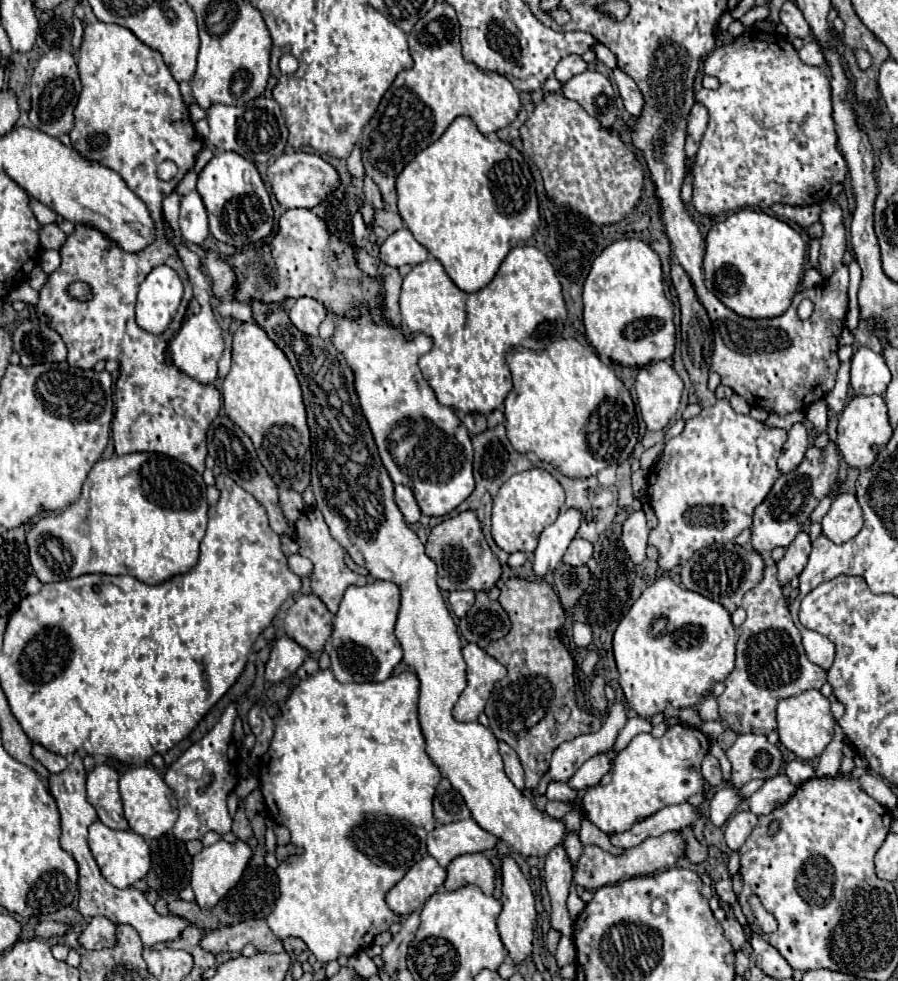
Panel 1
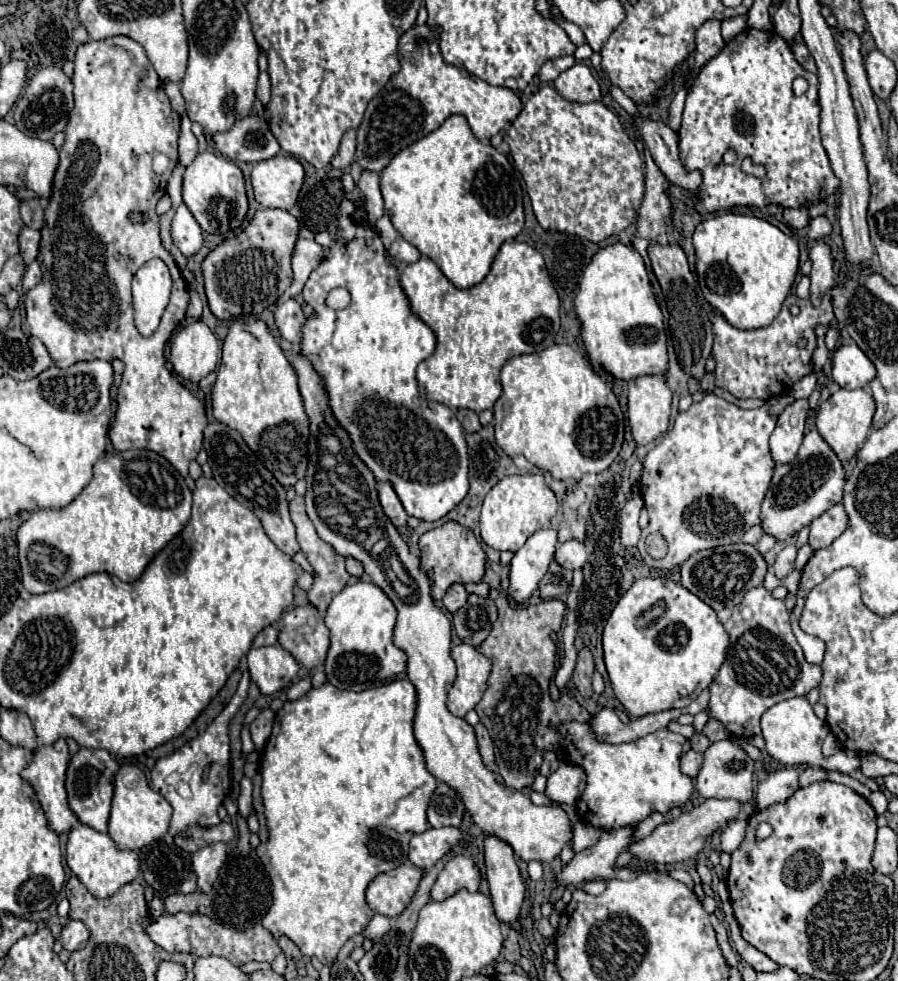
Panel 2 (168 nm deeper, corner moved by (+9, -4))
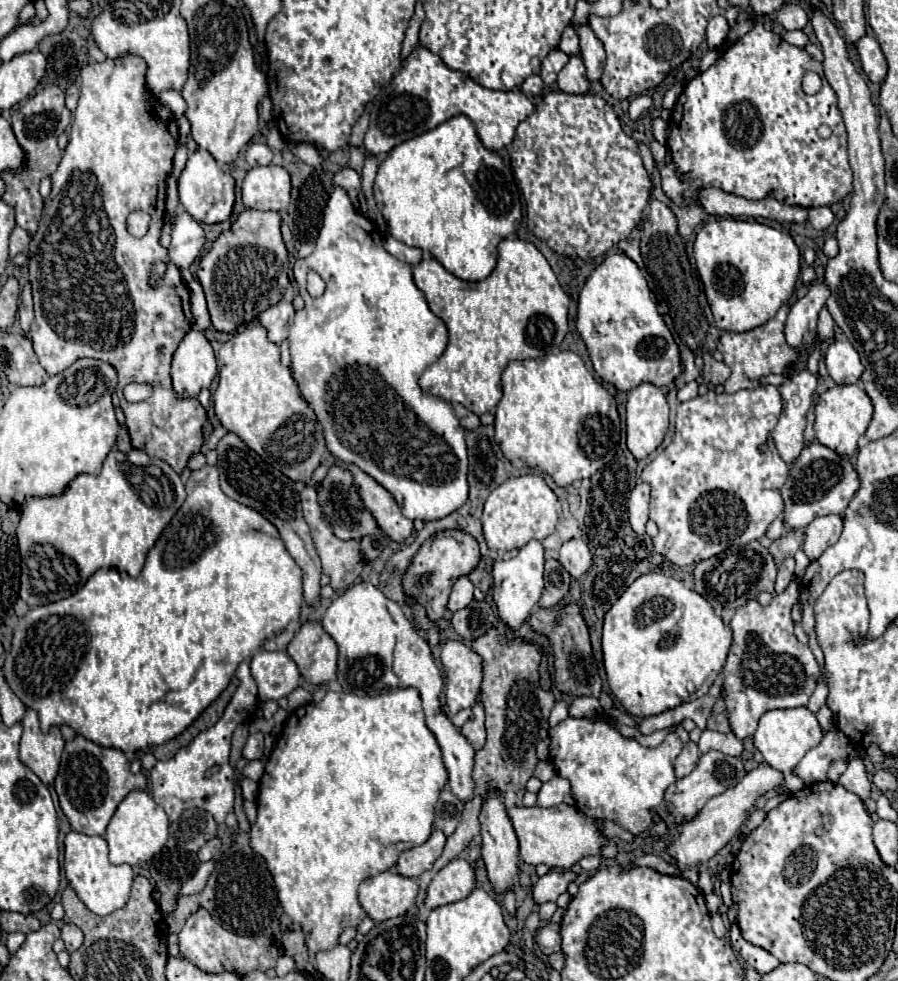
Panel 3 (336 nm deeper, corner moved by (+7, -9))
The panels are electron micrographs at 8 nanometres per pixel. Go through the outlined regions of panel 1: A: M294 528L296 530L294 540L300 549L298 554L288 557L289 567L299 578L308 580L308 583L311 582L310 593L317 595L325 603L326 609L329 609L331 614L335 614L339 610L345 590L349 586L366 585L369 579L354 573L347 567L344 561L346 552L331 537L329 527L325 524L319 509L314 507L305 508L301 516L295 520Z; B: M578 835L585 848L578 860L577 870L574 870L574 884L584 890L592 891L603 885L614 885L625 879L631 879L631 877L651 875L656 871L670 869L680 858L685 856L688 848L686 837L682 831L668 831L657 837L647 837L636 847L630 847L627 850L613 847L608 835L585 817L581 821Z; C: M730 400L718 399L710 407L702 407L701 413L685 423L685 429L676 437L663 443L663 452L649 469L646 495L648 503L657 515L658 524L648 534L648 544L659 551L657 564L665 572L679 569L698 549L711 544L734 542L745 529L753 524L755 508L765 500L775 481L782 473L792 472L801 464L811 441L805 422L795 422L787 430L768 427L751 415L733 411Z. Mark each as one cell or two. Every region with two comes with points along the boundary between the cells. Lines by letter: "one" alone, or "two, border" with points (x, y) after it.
A: two, border (298, 554), (306, 556), (312, 562), (312, 572), (308, 579)
B: two, border (585, 846), (587, 844), (597, 844), (616, 855), (624, 851)
C: two, border (788, 432), (776, 460), (777, 467), (782, 472)

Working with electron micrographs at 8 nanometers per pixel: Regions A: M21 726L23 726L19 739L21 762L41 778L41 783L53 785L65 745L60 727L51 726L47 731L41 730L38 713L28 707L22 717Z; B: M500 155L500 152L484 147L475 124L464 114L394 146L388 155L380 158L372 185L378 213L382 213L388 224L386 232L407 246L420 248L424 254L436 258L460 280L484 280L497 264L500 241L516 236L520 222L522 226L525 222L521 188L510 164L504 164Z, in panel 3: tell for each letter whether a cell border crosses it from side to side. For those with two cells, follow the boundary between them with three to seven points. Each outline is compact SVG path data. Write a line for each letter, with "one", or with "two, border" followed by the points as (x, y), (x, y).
A: one
B: one

